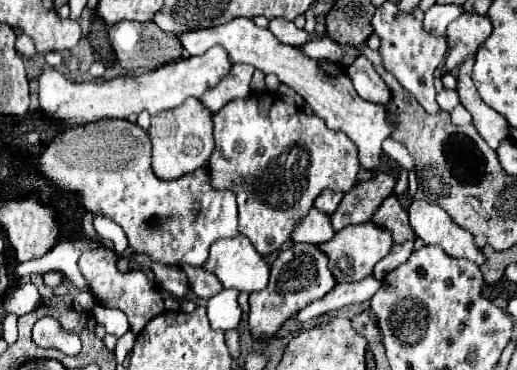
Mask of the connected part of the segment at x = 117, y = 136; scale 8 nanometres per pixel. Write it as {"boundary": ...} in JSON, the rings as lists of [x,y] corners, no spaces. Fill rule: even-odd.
{"boundary":[[[100,120],[56,134],[50,146],[40,154],[36,172],[58,192],[76,194],[92,214],[114,218],[114,222],[124,228],[130,250],[134,254],[148,254],[152,260],[164,262],[168,266],[180,266],[180,262],[202,266],[214,240],[238,234],[238,210],[234,194],[230,190],[214,190],[210,186],[206,168],[200,168],[172,182],[158,180],[150,168],[148,132],[128,120]]]}

